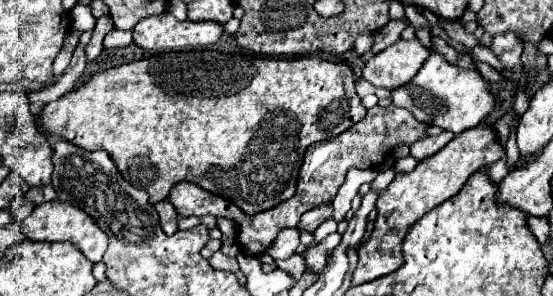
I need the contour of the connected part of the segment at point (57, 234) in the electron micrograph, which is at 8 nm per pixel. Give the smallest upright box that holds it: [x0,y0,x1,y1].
[22,200,108,262]

